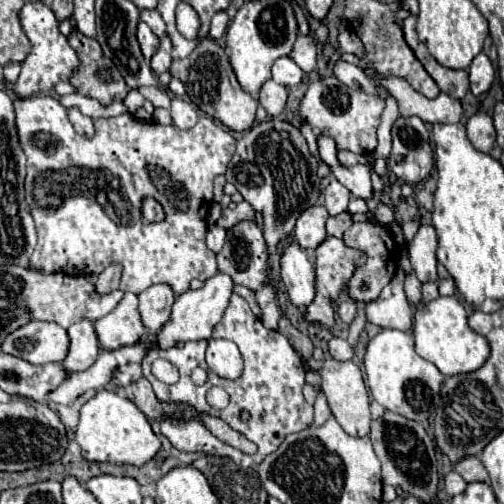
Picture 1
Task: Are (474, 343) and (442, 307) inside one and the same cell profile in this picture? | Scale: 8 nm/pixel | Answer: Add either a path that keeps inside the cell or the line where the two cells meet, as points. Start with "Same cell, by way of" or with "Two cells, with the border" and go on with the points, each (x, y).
Same cell, by way of (448, 340)

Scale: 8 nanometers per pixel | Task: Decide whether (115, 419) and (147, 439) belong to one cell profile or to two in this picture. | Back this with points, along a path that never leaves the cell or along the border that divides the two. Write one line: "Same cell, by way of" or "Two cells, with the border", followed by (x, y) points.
Same cell, by way of (142, 428)

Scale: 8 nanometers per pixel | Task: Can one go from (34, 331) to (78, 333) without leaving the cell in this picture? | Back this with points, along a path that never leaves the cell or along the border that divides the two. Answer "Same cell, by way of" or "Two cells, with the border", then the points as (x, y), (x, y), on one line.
Two cells, with the border (61, 363), (65, 359), (65, 356), (67, 356), (67, 352), (69, 351), (70, 340), (68, 337), (67, 329)

